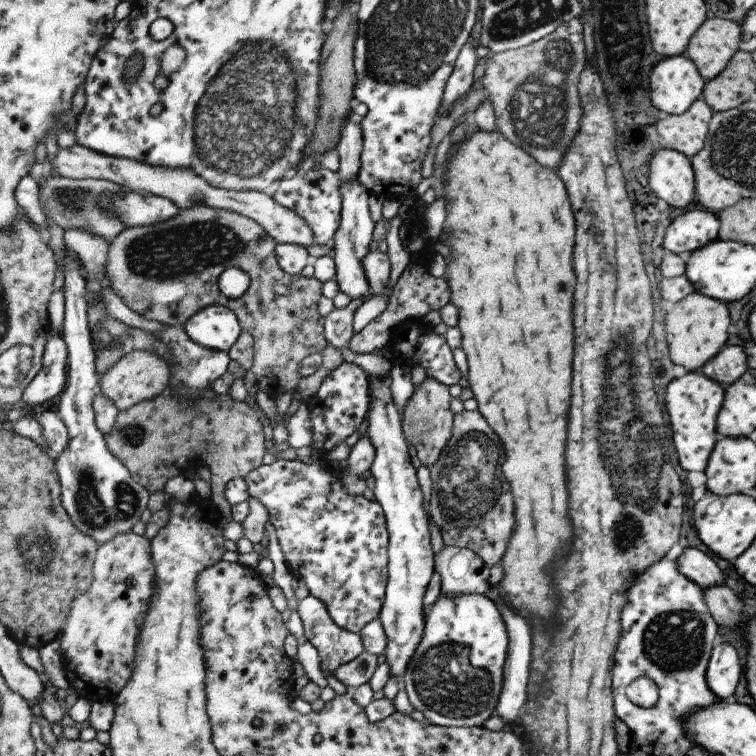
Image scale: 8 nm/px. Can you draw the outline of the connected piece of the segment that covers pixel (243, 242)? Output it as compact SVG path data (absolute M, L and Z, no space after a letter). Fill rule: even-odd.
M197 205L182 209L179 216L164 223L144 227L129 227L110 244L108 272L112 289L121 301L152 321L167 326L185 326L189 320L211 305L223 305L236 312L242 329L254 336L254 365L251 372L257 378L258 390L264 390L274 399L286 392L298 390L302 379L299 369L305 358L321 353L328 345L324 331L325 317L319 314L319 300L323 298L323 283L315 276L306 277L285 272L278 261L278 242L251 217ZM231 267L242 268L252 278L250 289L238 299L225 296L220 289L220 276Z

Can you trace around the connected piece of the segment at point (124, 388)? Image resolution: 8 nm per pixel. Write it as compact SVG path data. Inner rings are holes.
M129 350L129 352L117 363L114 367L111 367L101 378L100 385L102 392L109 398L113 399L113 402L117 405L120 411L126 411L136 404L143 401L150 401L156 396L169 392L170 381L172 380L173 370L171 364L165 360L165 358L159 358L159 356L153 351L144 350Z

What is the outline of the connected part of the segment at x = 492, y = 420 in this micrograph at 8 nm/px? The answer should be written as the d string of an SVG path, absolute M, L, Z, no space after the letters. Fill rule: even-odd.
M498 128L493 132L479 129L463 142L454 146L450 165L446 170L446 185L444 186L444 200L447 216L443 222L443 230L448 233L446 244L451 248L447 259L448 273L446 279L451 286L451 302L458 308L460 317L458 326L462 330L462 348L467 356L469 368L468 380L473 397L478 402L479 411L487 416L487 422L495 428L495 432L503 438L507 448L507 462L503 466L507 478L511 480L515 502L517 502L517 518L519 528L511 540L511 548L503 560L505 566L505 580L501 582L501 590L505 592L511 606L515 606L521 614L535 614L541 618L551 618L557 610L555 604L555 590L547 576L547 566L551 564L553 556L559 552L569 550L573 540L573 528L569 522L569 492L567 492L567 470L565 470L565 446L567 446L567 416L571 404L571 382L573 382L573 356L575 356L575 328L573 328L573 292L577 284L575 268L573 268L573 252L575 252L575 214L571 208L571 200L567 188L559 173L551 167L542 165L530 152L519 145L512 143Z

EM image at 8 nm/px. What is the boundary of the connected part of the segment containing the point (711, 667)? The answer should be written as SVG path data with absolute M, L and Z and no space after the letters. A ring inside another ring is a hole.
M726 643L717 644L710 652L705 671L705 680L715 698L731 696L739 684L743 668L739 665L737 653Z

